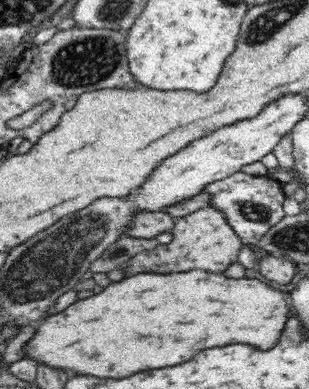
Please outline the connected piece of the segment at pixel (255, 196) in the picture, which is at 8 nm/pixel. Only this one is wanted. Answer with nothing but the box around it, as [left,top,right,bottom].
[203,170,286,245]

